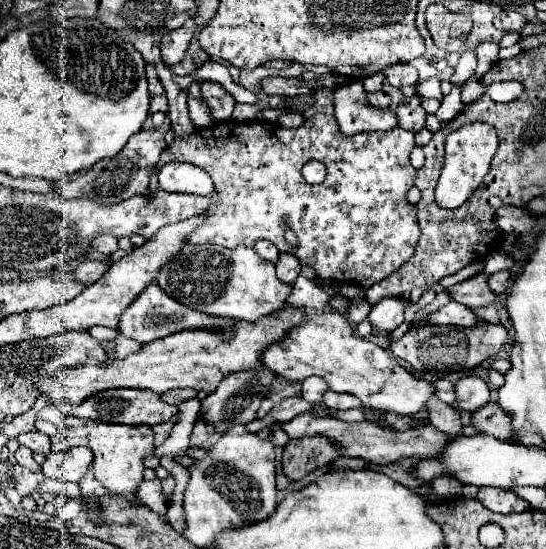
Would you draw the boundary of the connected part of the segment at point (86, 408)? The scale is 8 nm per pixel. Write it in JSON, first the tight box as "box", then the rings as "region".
{"box":[62,389,178,427],"region":[[[110,389],[106,393],[98,393],[98,397],[90,397],[90,401],[82,401],[82,405],[62,405],[62,409],[82,419],[124,423],[124,425],[150,425],[150,427],[170,421],[178,413],[176,405],[164,403],[158,393],[148,391],[148,389]]]}

